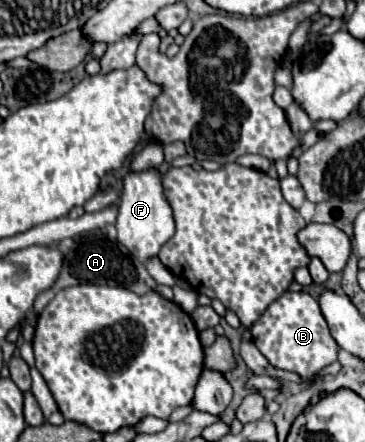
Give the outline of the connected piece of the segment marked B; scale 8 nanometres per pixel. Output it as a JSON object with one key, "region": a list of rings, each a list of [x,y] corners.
{"region":[[[284,292],[252,326],[254,344],[276,368],[290,370],[302,378],[310,378],[322,366],[336,360],[338,344],[330,336],[328,324],[320,312],[316,300],[306,292]]]}

